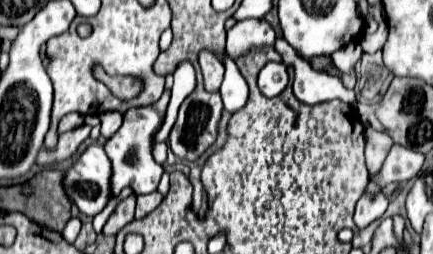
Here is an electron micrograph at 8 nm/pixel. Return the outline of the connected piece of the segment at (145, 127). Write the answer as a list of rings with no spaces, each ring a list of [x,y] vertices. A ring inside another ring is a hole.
[[[167,89],[163,93],[163,97],[159,101],[155,101],[153,105],[139,107],[135,111],[127,111],[127,115],[123,117],[121,129],[111,139],[107,139],[105,151],[113,165],[113,177],[111,177],[113,197],[119,195],[121,189],[125,189],[125,187],[131,187],[135,191],[135,195],[151,193],[157,189],[157,183],[163,175],[163,167],[153,159],[151,151],[153,151],[153,137],[163,123],[163,111],[167,111],[169,99],[171,99],[171,91]]]

